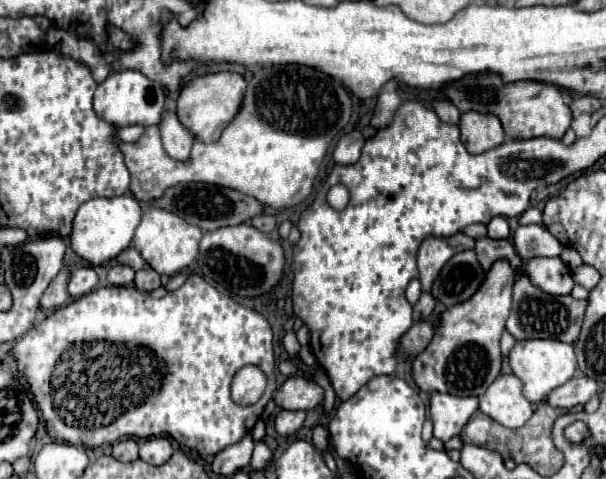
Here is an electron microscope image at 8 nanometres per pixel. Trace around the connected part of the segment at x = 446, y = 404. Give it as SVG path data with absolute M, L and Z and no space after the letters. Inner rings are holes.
M433 393L431 397L431 419L433 419L433 435L443 443L453 435L459 435L471 415L477 411L477 397L455 397L449 393Z

